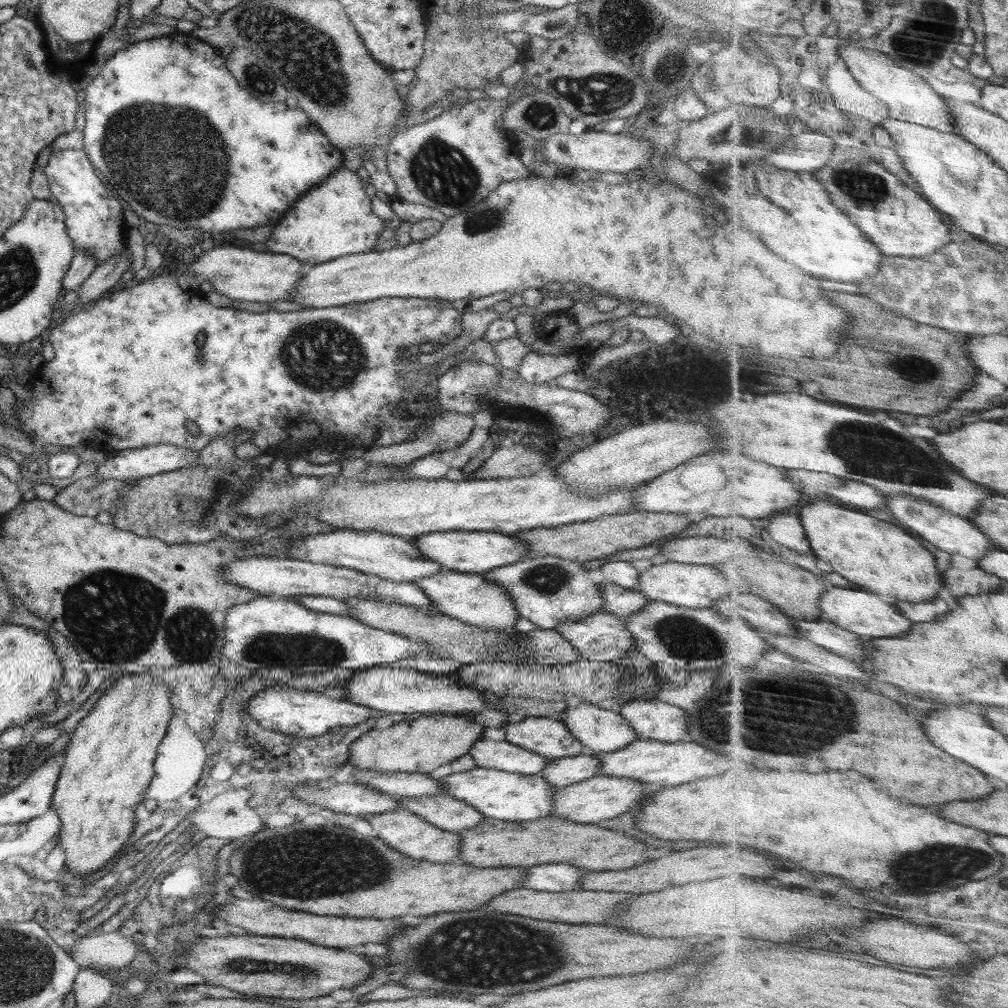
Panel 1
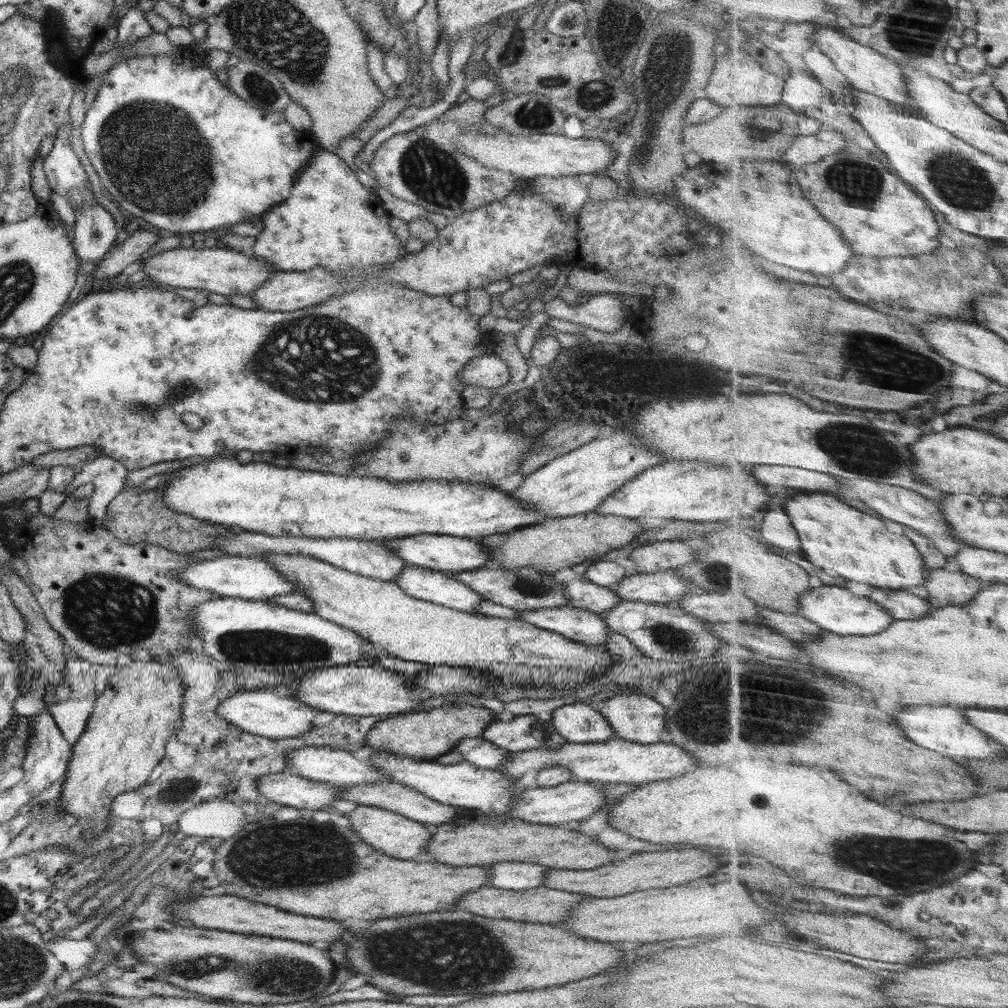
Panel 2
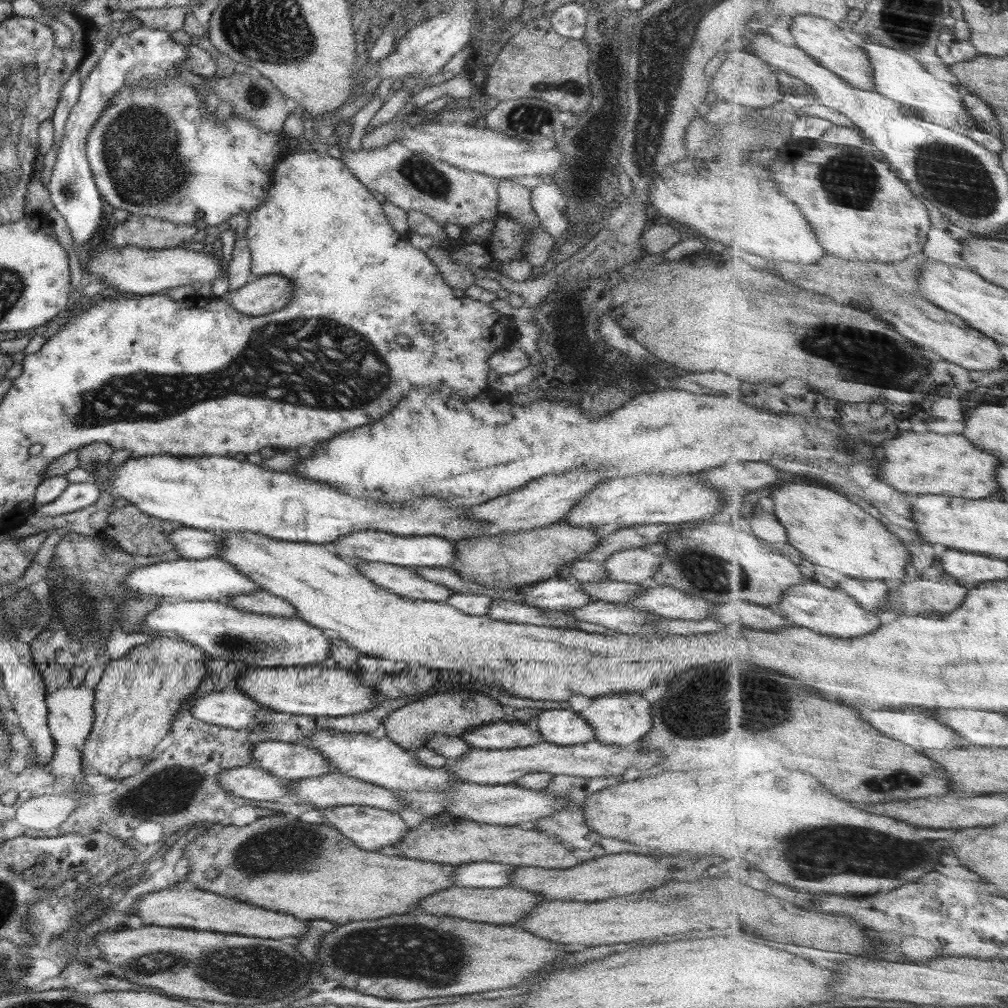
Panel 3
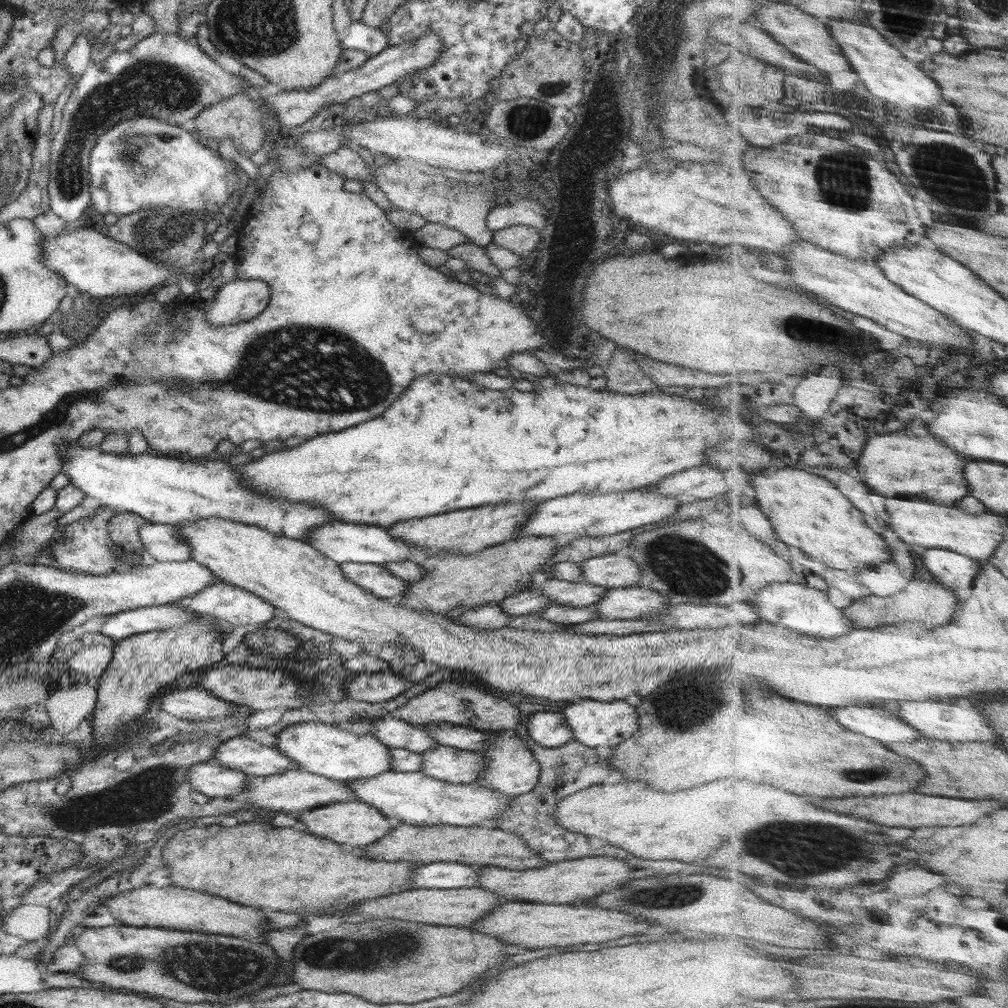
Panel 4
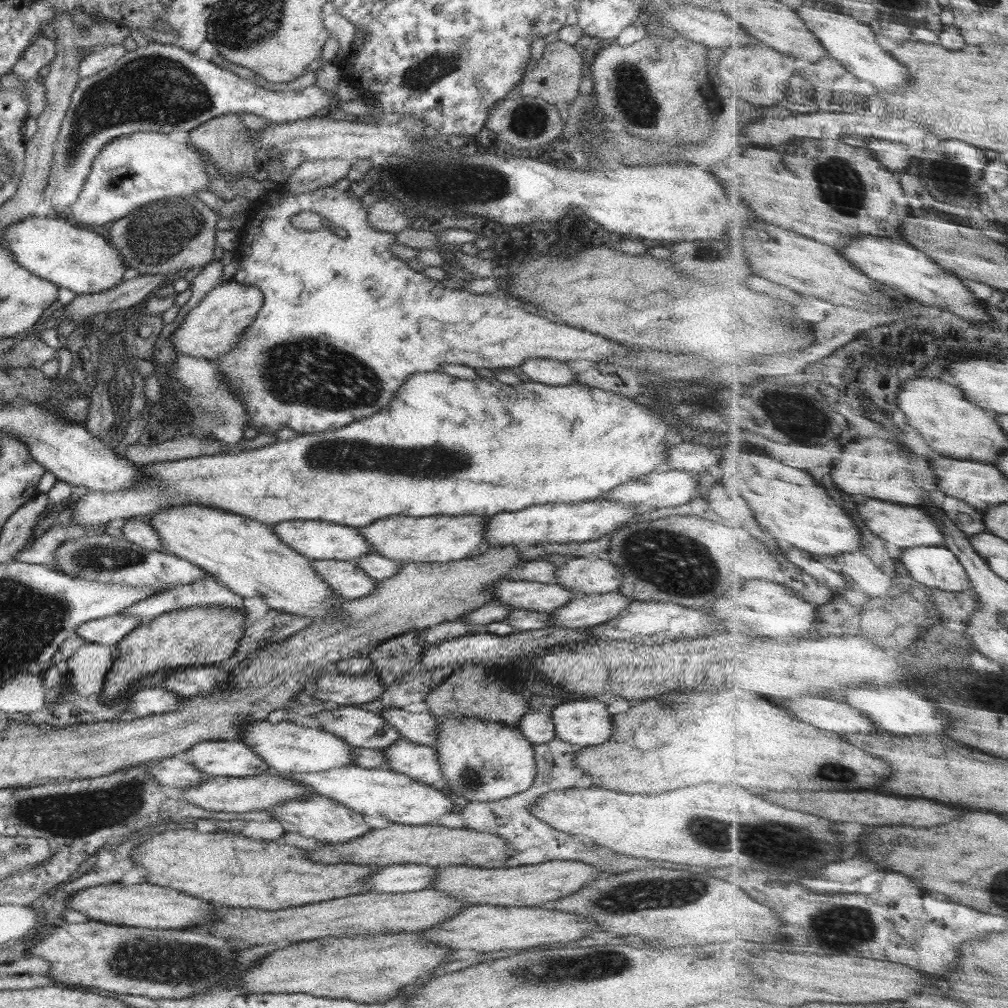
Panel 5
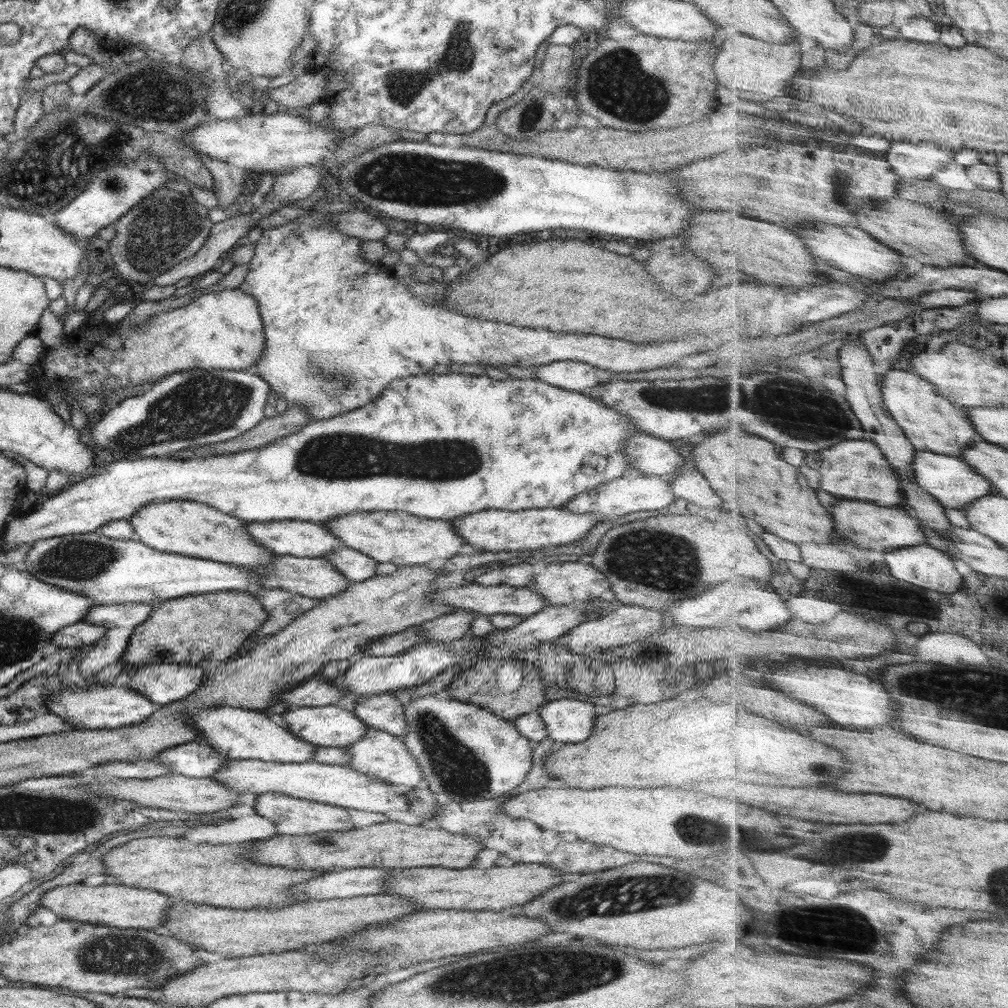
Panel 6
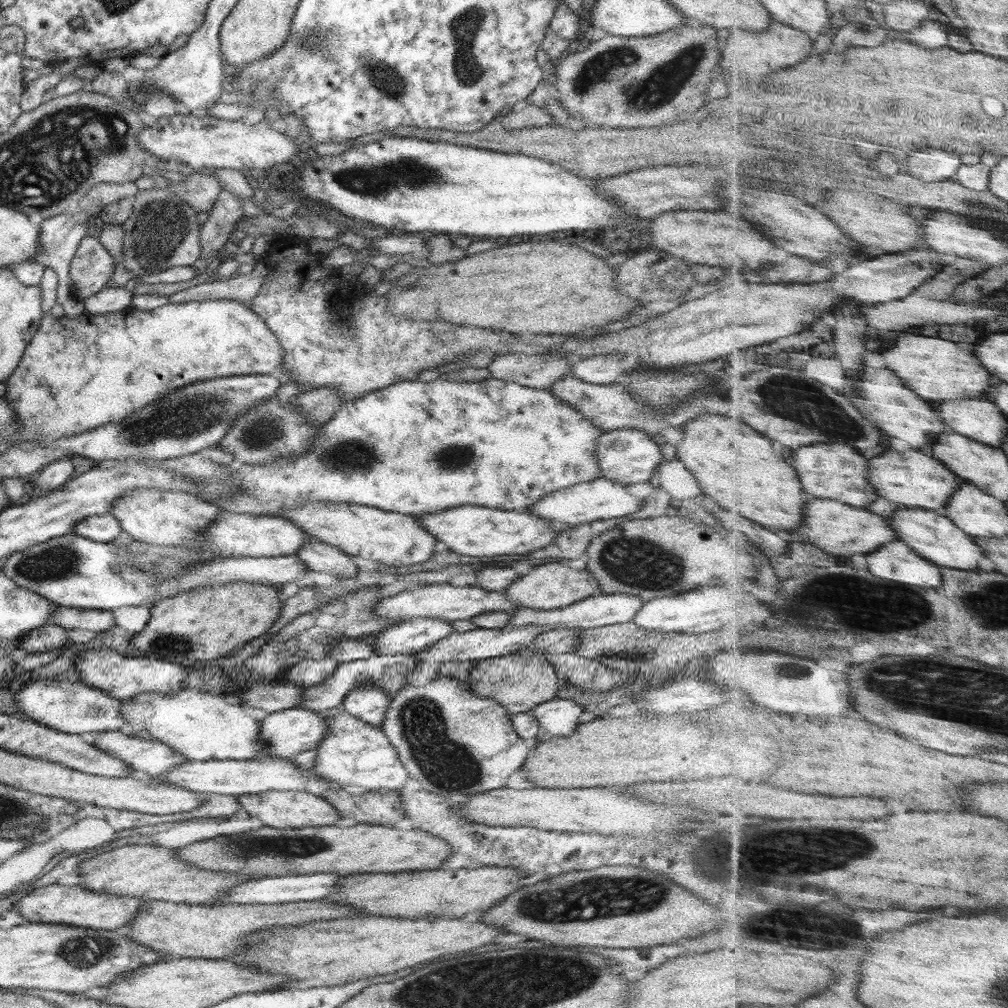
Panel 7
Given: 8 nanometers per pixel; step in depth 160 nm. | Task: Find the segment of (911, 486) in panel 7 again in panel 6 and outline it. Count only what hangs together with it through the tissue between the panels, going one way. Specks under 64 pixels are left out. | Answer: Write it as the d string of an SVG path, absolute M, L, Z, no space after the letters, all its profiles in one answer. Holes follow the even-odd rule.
M918 451L914 462L917 483L930 492L946 508L963 509L971 502L982 500L984 496L998 494L992 481L978 473L962 456L940 454L934 451Z

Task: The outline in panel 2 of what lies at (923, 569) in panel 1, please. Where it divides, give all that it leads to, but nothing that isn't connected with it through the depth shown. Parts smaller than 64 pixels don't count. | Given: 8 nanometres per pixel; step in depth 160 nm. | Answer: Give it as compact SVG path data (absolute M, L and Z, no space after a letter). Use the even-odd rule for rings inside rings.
M820 492L812 496L796 496L786 504L786 512L800 533L804 554L819 568L844 579L888 590L928 582L928 578L924 579L926 559L908 536L900 538L892 534L884 520L842 502L834 494Z

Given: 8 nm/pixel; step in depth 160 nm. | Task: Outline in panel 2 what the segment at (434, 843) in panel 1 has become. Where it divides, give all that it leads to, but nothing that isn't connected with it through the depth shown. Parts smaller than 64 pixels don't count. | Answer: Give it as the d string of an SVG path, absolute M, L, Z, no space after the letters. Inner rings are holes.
M364 806L355 807L349 815L355 833L372 848L399 859L425 858L425 846L432 836L432 827L410 820L406 816L390 812L383 808Z

